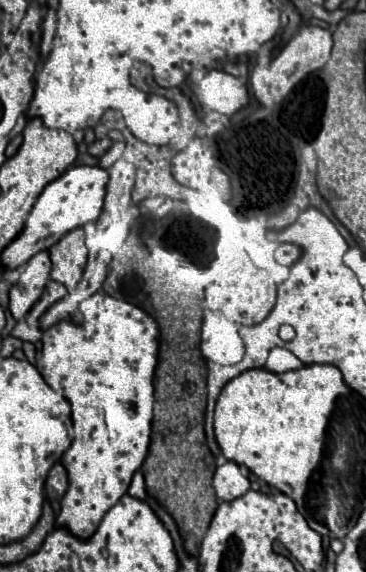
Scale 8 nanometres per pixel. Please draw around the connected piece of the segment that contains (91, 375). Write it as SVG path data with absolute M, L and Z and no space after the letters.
M97 292L79 304L73 320L59 322L45 330L41 344L43 350L37 370L55 392L67 396L75 430L75 438L61 458L71 484L61 498L61 512L55 526L67 528L79 540L89 540L103 516L123 498L123 494L127 494L133 474L141 468L147 456L155 403L153 370L158 362L159 328L141 308L105 292Z

